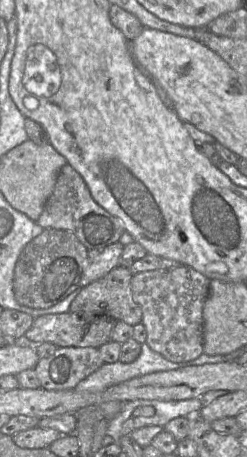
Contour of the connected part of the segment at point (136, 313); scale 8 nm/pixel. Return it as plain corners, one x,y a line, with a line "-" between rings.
118,265
104,277
83,287
70,305
70,312
105,313
116,321
123,321
129,325
142,322
142,310
134,301
131,290
133,274
130,269

